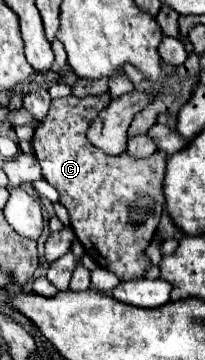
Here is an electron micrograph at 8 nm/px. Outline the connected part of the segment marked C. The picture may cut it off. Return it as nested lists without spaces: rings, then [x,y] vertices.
[[[108,94],[88,96],[88,98],[68,96],[68,98],[52,100],[46,120],[34,132],[32,146],[42,166],[42,176],[48,184],[52,184],[60,192],[60,204],[68,208],[72,230],[82,242],[86,254],[90,254],[100,268],[114,272],[120,280],[136,280],[136,278],[144,278],[146,272],[150,270],[150,258],[146,256],[146,248],[150,246],[162,216],[162,206],[164,206],[162,182],[164,182],[166,154],[154,152],[148,160],[132,160],[126,152],[120,156],[108,156],[98,148],[92,148],[84,132],[90,120],[96,118],[96,114],[108,102],[110,102]]]

